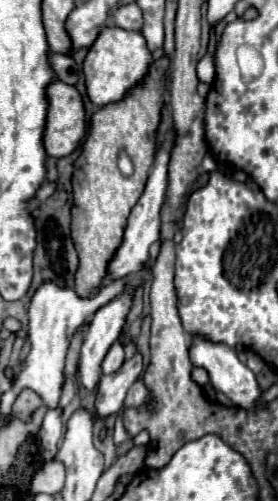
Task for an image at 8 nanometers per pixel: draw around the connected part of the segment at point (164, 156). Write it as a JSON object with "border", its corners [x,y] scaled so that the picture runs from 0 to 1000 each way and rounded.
{"border":[[[619,263],[597,271],[590,287],[576,291],[576,299],[561,307],[561,323],[554,323],[554,335],[540,339],[525,375],[518,375],[504,399],[489,403],[489,411],[475,415],[475,423],[460,431],[460,447],[453,447],[453,459],[446,459],[439,487],[410,503],[403,519],[388,523],[388,539],[381,539],[381,555],[374,555],[367,571],[403,563],[403,559],[432,559],[446,551],[468,551],[468,547],[496,543],[511,535],[511,527],[532,519],[540,487],[561,483],[568,471],[576,471],[576,415],[590,407],[597,371],[604,371],[604,295],[619,295]]]}

